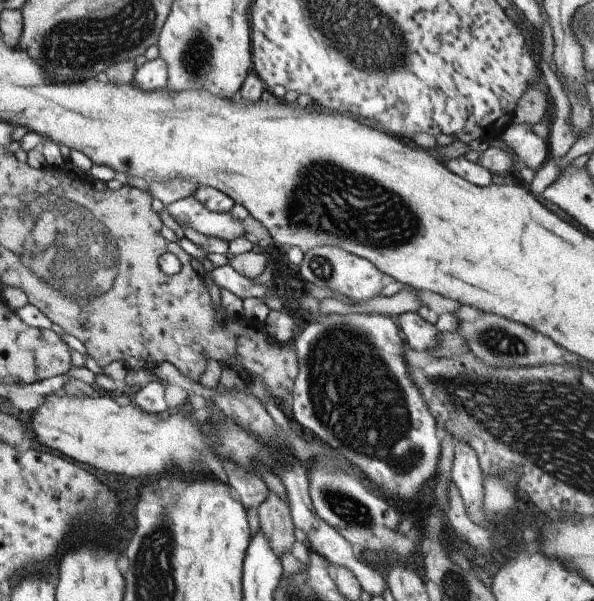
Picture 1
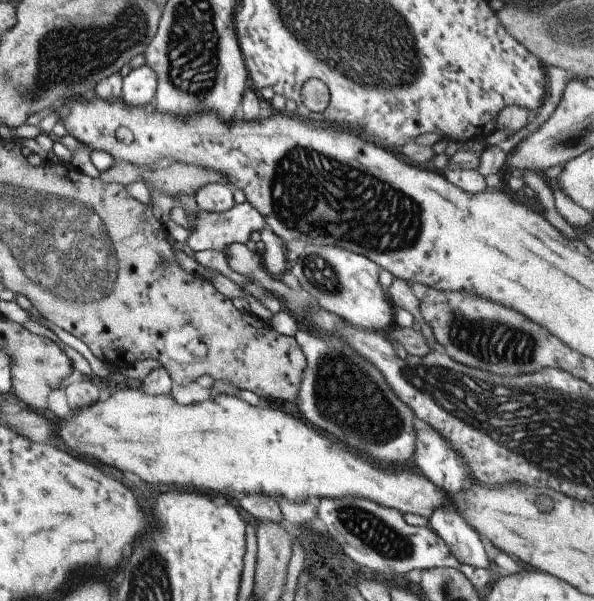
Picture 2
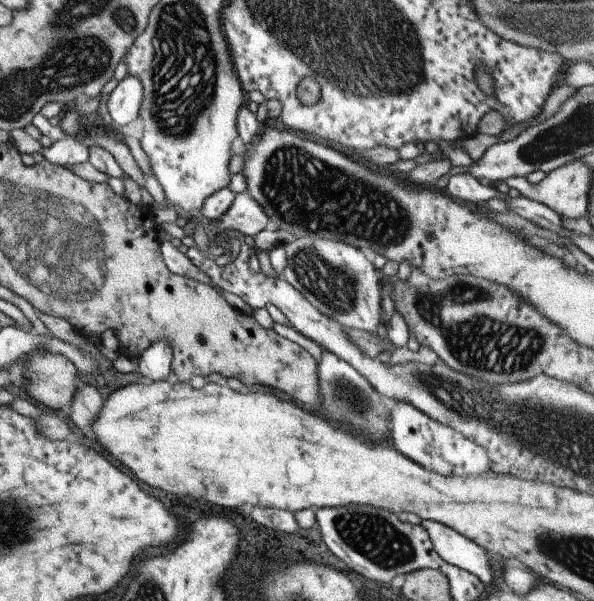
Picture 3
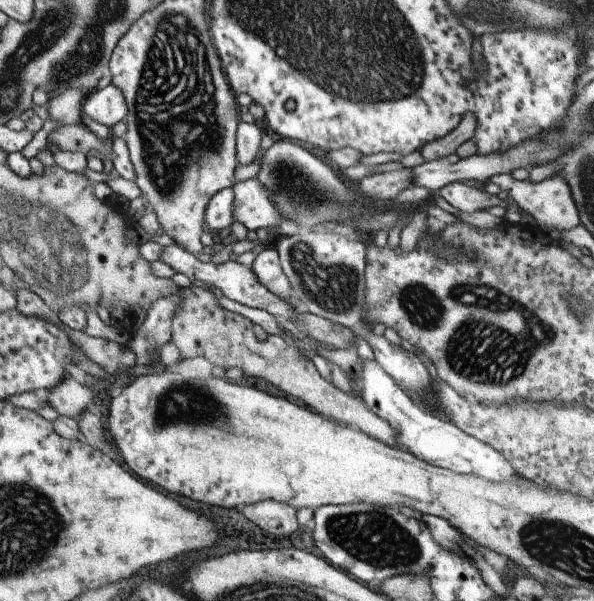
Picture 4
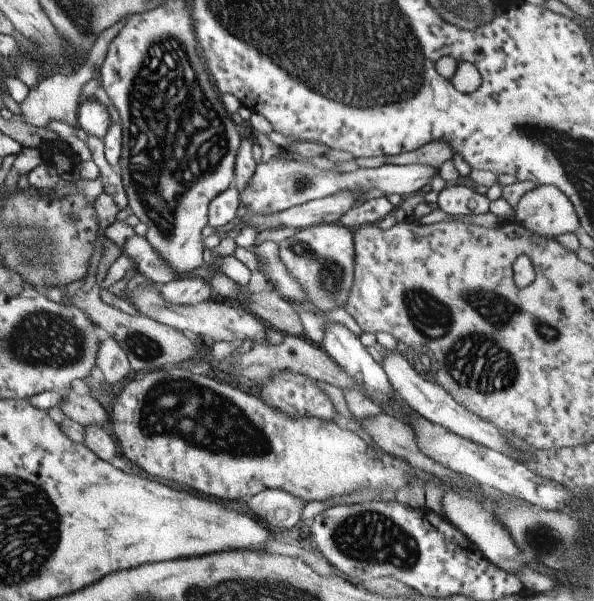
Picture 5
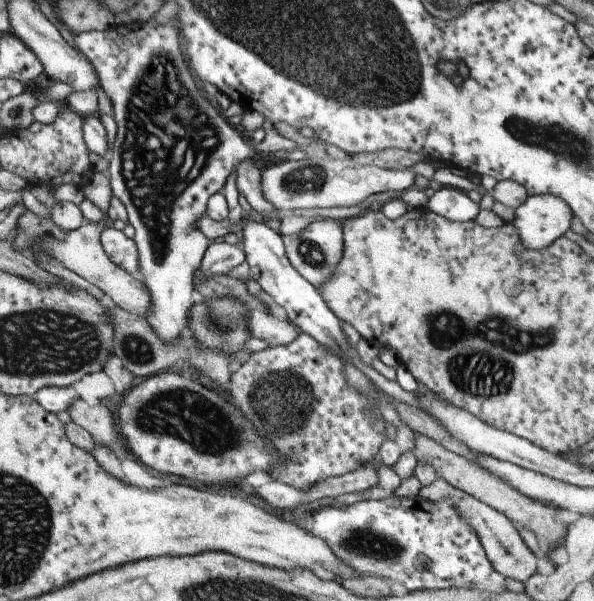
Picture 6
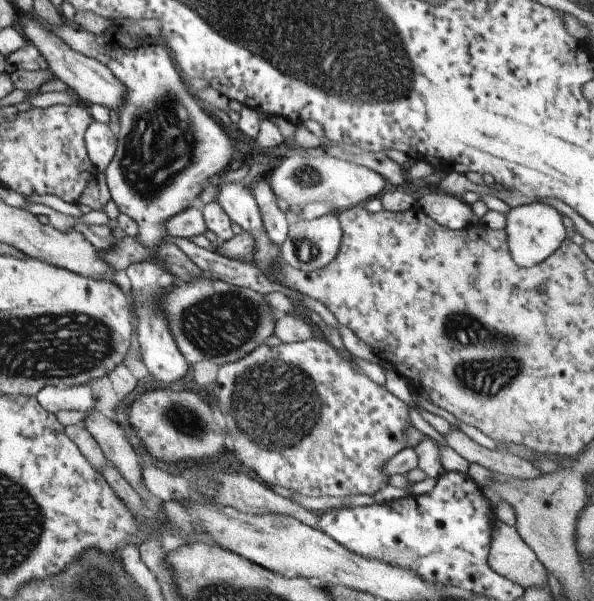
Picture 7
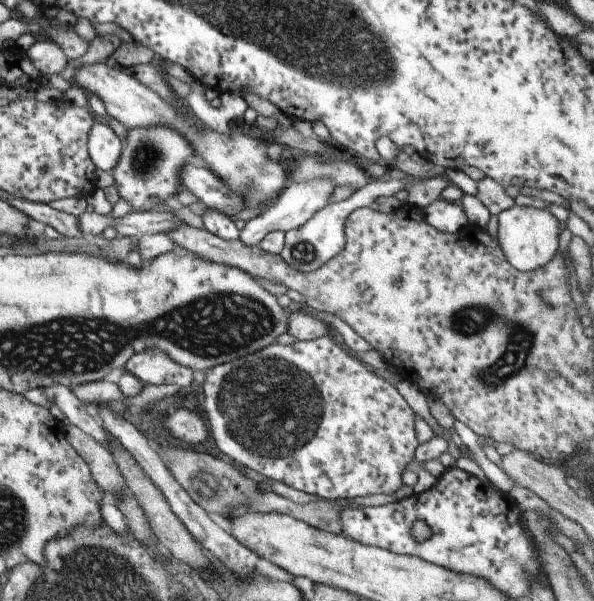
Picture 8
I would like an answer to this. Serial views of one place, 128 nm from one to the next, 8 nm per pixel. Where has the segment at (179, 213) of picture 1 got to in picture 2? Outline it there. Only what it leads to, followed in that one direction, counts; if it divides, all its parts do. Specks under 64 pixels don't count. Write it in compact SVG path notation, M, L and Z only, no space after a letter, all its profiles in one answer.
M250 203L235 204L230 210L224 212L206 212L197 208L195 218L196 227L189 234L185 243L194 252L205 250L224 251L232 243L247 243L254 232L267 228L264 217Z

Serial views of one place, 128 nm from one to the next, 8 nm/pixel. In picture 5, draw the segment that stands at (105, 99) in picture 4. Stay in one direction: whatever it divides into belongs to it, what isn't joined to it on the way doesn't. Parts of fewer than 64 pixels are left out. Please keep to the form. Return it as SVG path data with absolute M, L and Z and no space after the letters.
M95 96L83 99L79 106L78 122L87 136L96 138L104 138L112 123L108 107Z

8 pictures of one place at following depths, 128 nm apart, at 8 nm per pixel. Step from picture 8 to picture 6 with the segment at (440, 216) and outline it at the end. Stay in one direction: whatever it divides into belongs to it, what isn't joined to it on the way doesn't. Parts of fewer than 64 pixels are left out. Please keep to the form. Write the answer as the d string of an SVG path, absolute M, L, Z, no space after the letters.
M445 186L429 198L426 209L452 222L466 222L474 221L480 206L468 196L466 191Z

